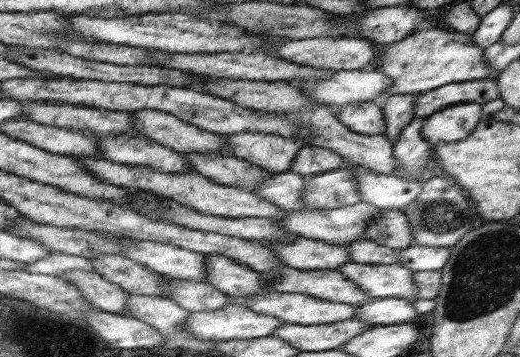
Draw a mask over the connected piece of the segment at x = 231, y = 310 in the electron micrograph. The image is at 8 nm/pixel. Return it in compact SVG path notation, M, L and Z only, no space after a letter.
M231 304L217 311L201 311L201 313L190 313L185 332L189 332L193 338L199 340L233 341L235 339L259 339L261 337L273 336L275 329L285 323L271 315L259 315L247 308L247 306Z

